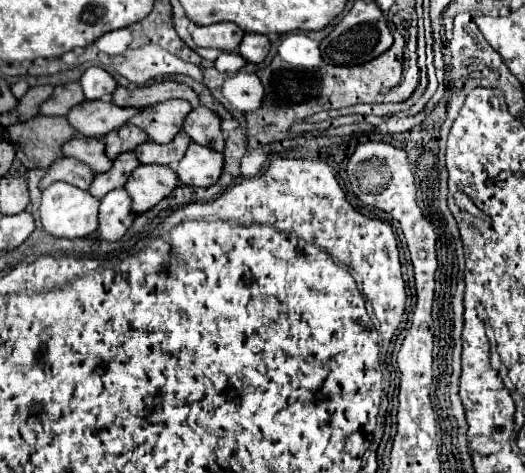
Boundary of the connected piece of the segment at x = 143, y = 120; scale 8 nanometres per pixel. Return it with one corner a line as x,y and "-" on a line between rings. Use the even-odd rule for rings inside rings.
168,100
144,108
130,122
148,132
152,142
166,144
172,142
172,138
182,130
184,118
190,114
190,110
192,106
186,100

